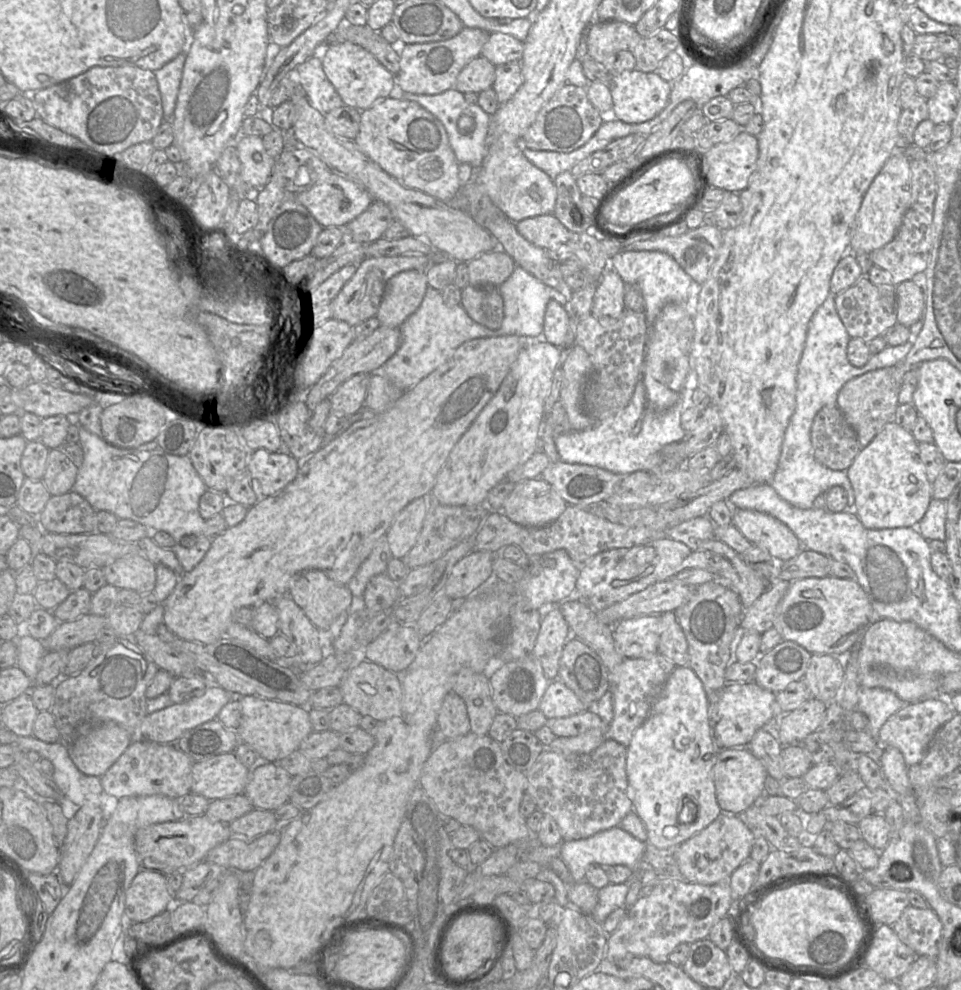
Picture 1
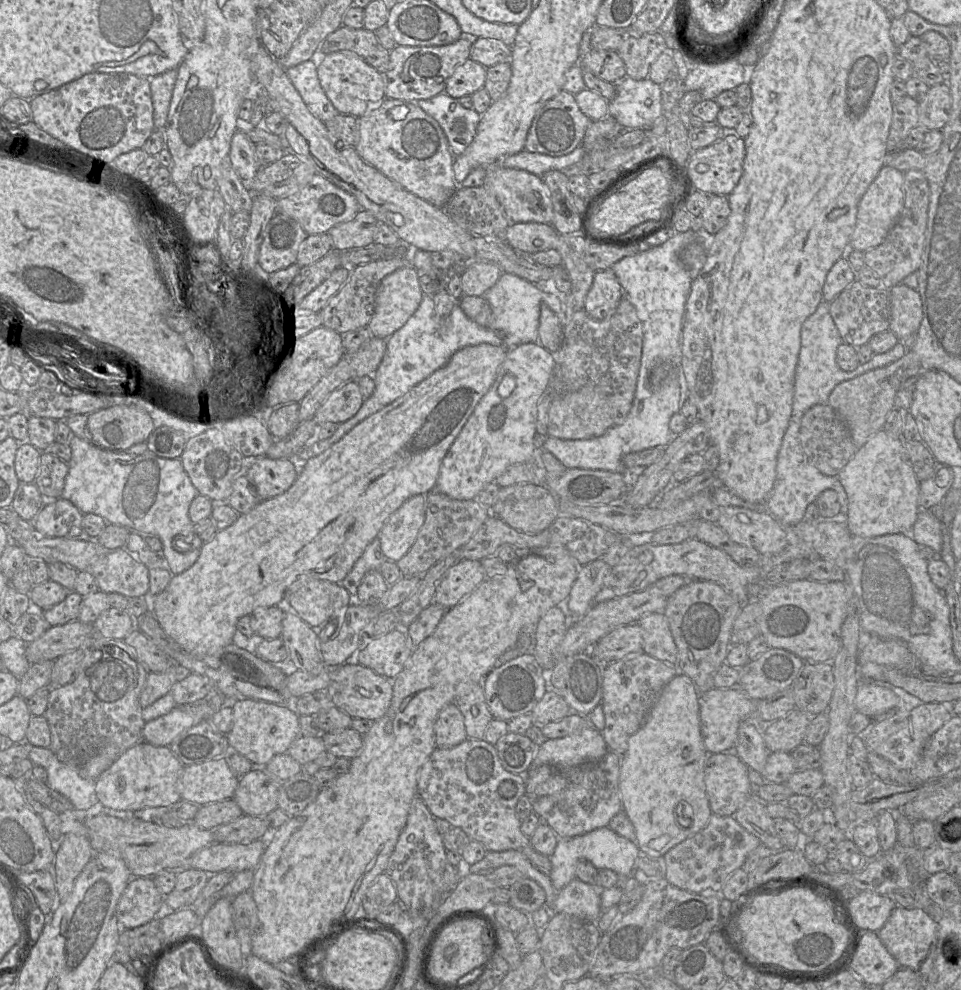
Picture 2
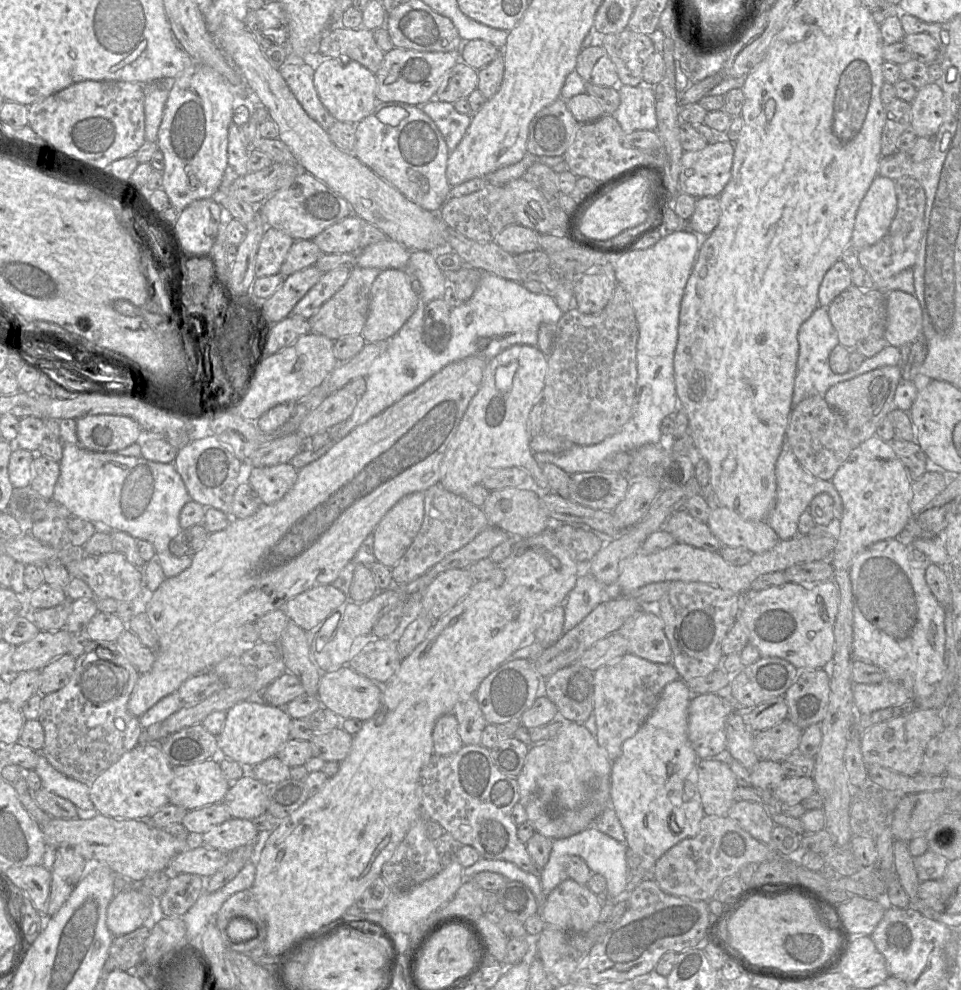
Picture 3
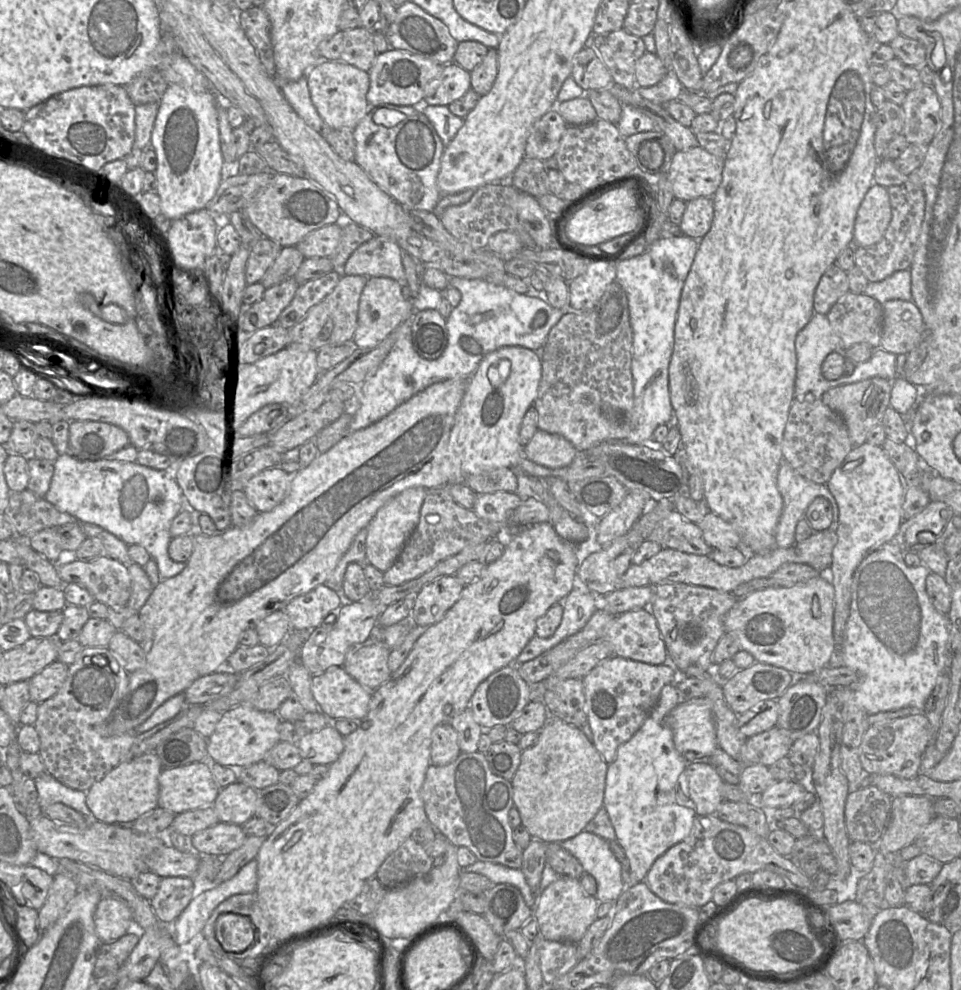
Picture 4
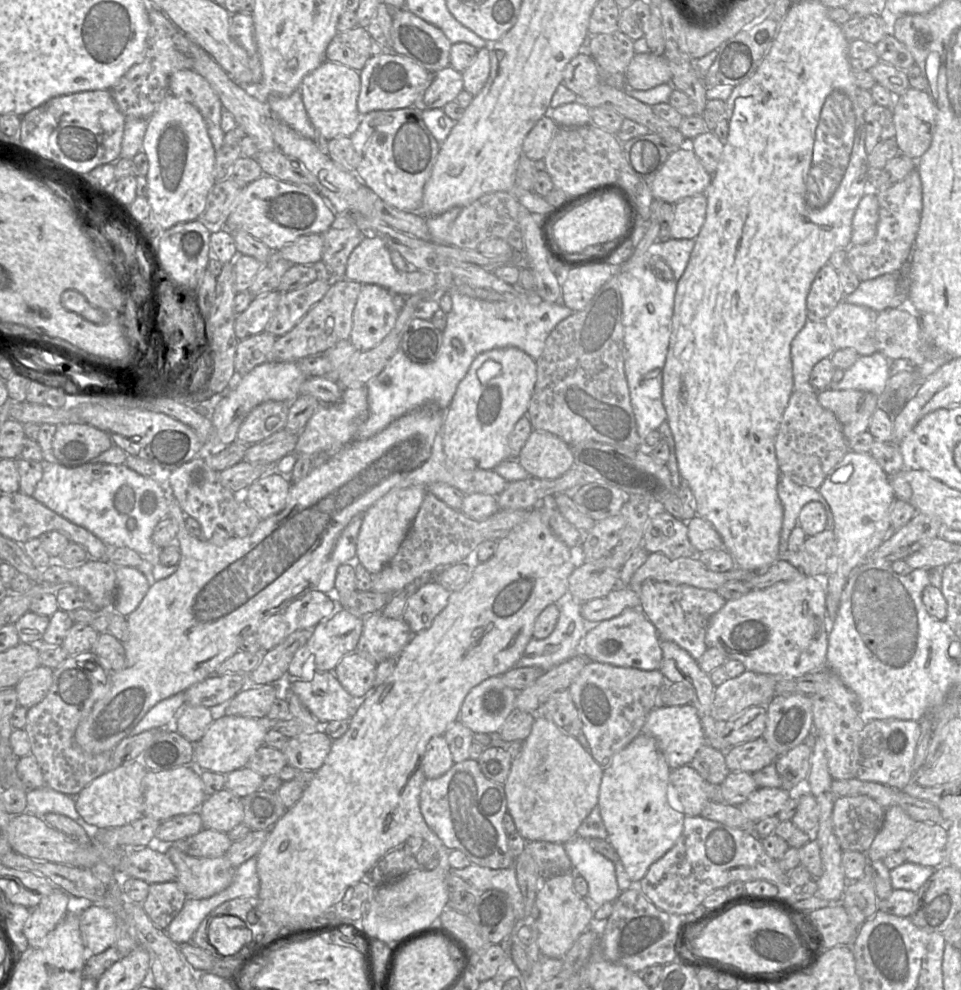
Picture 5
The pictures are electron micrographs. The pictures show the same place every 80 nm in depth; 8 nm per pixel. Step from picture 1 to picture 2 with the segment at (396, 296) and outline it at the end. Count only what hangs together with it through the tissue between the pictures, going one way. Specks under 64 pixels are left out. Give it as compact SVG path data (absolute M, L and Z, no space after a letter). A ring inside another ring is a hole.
M411 265L383 278L376 292L373 316L367 325L372 336L388 339L414 314L423 296L420 276Z

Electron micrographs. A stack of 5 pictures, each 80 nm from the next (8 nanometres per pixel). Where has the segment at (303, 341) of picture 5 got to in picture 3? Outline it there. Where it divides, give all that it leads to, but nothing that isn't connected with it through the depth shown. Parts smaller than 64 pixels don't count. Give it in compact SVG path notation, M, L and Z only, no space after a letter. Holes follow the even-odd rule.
M353 268L345 284L308 319L310 332L333 341L348 335L361 334L369 311L370 289L380 273L381 270L377 268Z

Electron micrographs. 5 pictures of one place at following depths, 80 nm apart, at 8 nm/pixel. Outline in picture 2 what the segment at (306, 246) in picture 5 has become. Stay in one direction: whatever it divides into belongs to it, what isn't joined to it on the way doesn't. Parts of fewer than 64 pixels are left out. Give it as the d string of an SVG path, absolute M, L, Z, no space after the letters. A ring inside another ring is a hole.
M361 210L350 221L340 223L327 232L332 237L333 250L343 252L373 244L379 223L382 222L379 222L373 214Z

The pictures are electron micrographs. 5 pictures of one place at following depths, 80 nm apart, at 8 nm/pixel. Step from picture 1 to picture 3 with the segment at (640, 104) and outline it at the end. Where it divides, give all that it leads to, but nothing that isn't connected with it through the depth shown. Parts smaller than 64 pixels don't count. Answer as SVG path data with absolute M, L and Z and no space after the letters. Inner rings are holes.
M618 85L620 105L612 114L625 134L637 130L656 130L657 116L653 86Z

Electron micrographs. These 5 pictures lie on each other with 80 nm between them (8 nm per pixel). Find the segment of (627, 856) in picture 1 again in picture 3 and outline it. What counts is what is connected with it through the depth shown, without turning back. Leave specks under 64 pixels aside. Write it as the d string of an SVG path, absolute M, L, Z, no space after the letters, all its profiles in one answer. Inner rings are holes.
M586 828L573 836L554 840L548 862L539 873L544 896L568 879L566 863L571 856L579 856L586 862L592 873L601 874L605 878L607 887L604 896L608 899L621 898L627 883L627 849L626 844L595 828Z

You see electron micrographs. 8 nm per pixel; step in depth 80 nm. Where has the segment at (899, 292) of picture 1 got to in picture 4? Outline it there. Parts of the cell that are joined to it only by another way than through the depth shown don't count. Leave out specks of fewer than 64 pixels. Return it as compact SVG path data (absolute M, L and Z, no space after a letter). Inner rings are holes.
M888 300L883 304L880 348L895 355L908 354L924 329L922 315L913 301Z

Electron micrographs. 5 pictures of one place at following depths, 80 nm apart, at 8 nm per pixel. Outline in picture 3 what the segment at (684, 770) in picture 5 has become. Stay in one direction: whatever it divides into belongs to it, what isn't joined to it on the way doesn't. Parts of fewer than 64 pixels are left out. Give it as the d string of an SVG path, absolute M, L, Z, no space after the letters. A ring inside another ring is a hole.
M702 759L697 763L697 788L705 815L726 817L731 806L737 802L734 791L738 787L730 766L718 759Z

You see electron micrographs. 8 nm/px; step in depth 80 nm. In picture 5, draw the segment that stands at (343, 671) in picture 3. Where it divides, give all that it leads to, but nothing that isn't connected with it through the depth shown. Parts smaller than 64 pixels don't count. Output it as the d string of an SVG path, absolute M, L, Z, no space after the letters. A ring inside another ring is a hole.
M330 671L316 672L310 681L292 683L291 691L322 725L330 721L349 720L359 702Z

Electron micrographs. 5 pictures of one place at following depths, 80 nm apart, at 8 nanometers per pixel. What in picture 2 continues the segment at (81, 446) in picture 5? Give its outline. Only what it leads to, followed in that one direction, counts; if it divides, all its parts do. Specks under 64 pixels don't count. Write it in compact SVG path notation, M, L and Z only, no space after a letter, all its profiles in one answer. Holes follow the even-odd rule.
M115 405L88 414L92 442L109 450L127 450L146 442L155 428L153 417L144 409Z

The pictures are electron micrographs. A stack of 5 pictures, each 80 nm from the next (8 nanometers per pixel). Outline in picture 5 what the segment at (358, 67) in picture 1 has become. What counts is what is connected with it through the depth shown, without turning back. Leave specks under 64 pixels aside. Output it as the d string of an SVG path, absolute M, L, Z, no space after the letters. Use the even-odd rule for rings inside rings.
M325 61L303 78L299 91L308 117L320 137L329 141L350 137L357 130L362 117L357 108L360 88L360 73L338 62Z

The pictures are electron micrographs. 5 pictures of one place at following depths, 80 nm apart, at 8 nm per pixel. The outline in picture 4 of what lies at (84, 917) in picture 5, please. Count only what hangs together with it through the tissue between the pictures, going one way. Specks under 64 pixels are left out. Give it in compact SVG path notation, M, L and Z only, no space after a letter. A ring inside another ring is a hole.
M104 898L94 912L96 934L102 944L116 941L134 929L131 910L121 901Z

